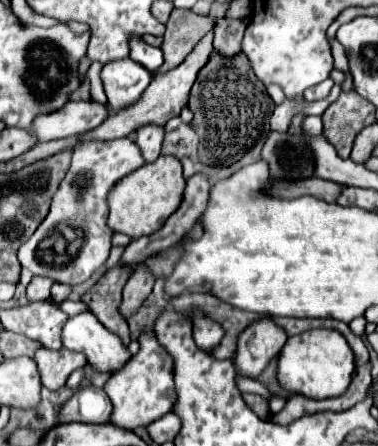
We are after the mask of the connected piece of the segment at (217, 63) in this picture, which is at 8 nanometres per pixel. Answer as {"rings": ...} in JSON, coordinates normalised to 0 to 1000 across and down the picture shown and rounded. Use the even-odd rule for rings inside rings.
{"rings":[[[563,119],[505,200],[500,244],[511,249],[511,289],[526,307],[521,339],[532,365],[606,374],[706,307],[706,280],[728,235],[701,191],[664,164],[664,146],[643,119],[611,132]]]}

